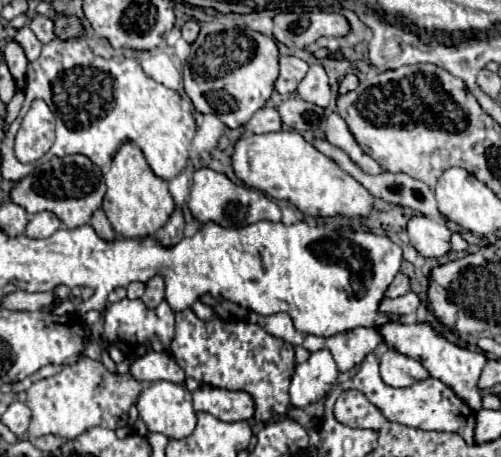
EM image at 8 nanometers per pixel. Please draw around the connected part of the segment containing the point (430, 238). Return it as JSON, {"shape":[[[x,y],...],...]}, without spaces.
{"shape":[[[413,217],[407,225],[407,235],[411,245],[423,257],[445,257],[451,251],[451,231],[435,219]]]}

